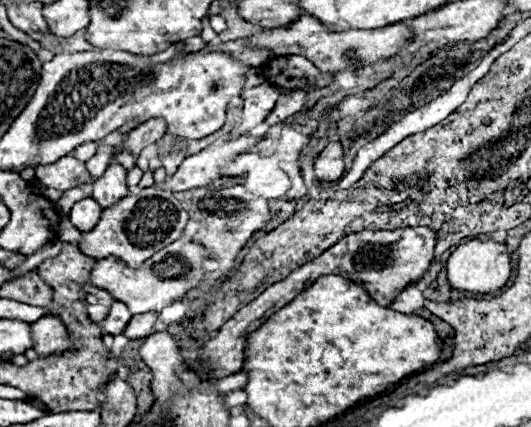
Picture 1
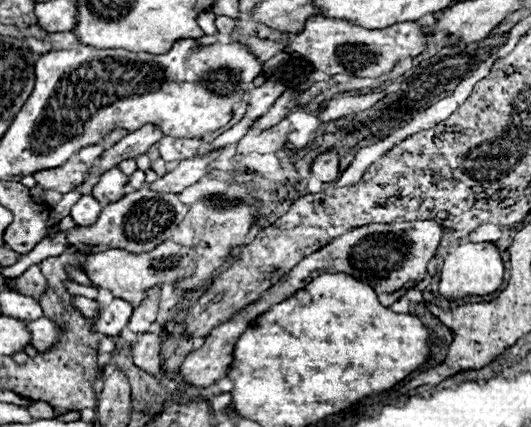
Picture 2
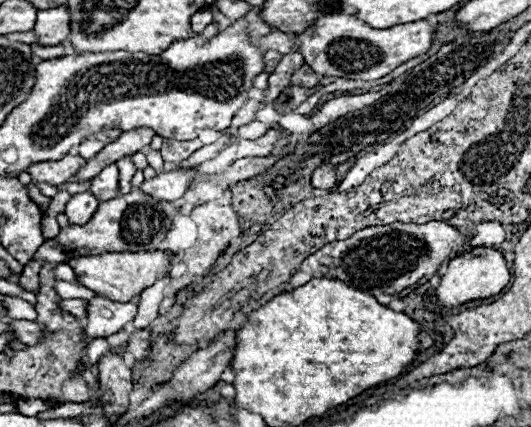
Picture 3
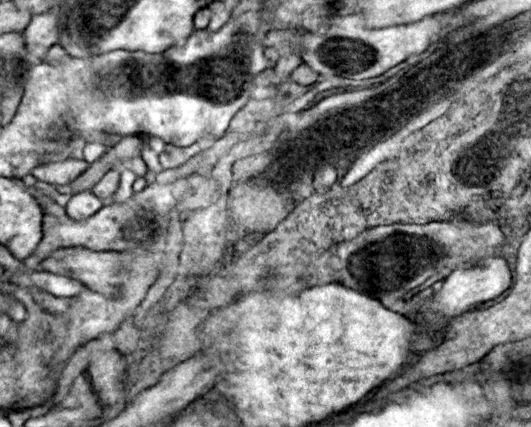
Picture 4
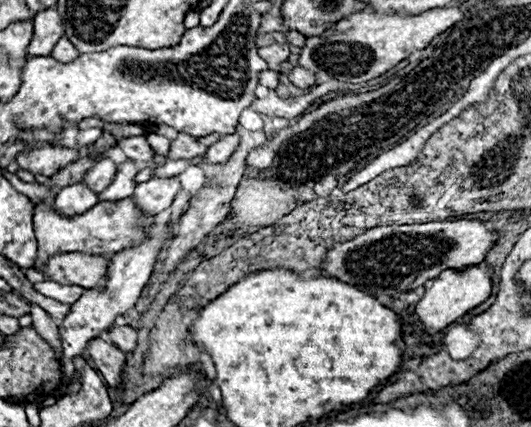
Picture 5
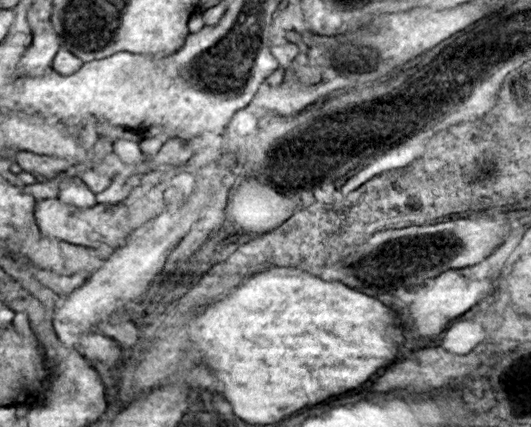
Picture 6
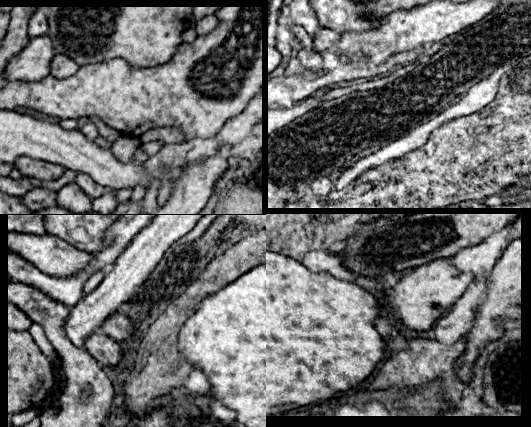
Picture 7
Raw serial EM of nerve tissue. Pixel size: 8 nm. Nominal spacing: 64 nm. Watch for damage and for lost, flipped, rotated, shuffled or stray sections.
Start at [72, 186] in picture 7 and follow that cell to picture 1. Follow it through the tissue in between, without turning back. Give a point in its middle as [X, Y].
[85, 214]

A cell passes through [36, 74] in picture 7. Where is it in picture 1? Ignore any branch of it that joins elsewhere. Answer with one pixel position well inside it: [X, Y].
[70, 16]

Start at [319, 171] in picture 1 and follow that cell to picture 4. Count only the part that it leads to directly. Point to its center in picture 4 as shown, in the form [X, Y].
[324, 178]

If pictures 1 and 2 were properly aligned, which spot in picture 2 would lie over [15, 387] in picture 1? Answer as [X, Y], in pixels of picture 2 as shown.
[20, 392]

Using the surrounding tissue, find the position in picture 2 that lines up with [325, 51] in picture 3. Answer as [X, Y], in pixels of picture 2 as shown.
[329, 51]

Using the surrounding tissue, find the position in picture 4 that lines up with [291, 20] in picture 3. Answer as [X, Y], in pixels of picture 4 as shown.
[288, 19]

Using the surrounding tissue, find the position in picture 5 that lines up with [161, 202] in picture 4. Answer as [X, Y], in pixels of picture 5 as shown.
[166, 193]

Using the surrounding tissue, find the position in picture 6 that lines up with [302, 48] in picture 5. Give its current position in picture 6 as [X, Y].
[311, 48]

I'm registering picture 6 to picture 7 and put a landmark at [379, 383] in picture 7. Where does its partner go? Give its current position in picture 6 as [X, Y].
[378, 389]

